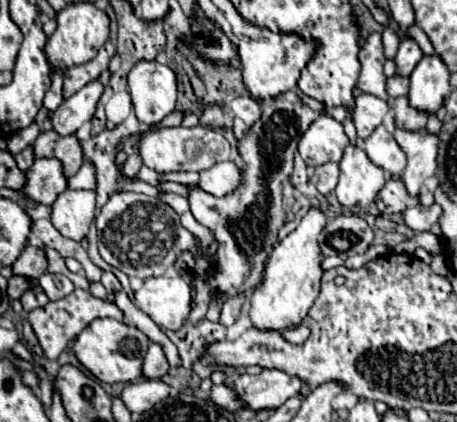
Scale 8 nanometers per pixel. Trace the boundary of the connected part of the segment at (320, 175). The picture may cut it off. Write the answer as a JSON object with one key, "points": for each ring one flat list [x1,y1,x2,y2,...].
{"points":[[326,163,326,165,316,167,314,177,310,181,316,185,316,189,322,195,332,193,336,187,336,181,338,181,338,163]]}

